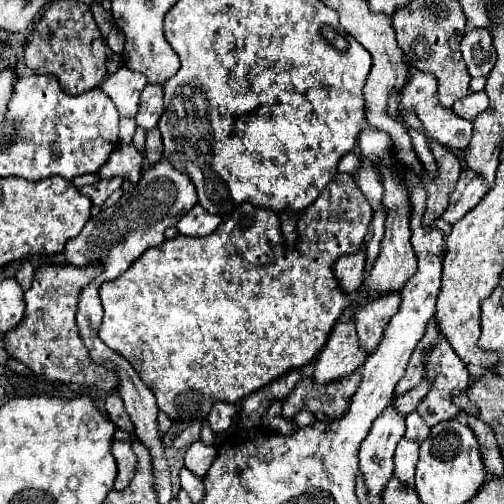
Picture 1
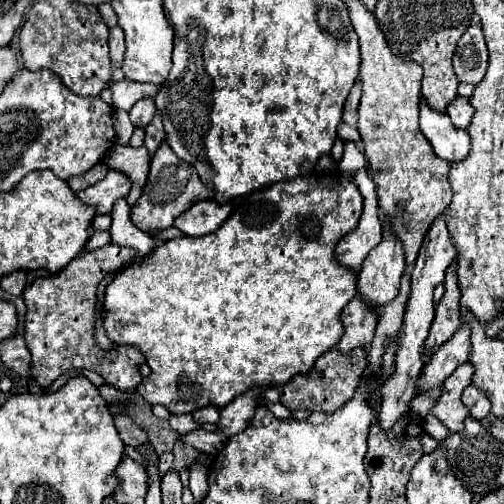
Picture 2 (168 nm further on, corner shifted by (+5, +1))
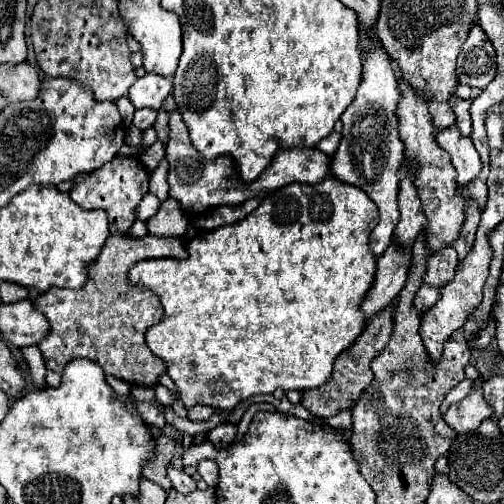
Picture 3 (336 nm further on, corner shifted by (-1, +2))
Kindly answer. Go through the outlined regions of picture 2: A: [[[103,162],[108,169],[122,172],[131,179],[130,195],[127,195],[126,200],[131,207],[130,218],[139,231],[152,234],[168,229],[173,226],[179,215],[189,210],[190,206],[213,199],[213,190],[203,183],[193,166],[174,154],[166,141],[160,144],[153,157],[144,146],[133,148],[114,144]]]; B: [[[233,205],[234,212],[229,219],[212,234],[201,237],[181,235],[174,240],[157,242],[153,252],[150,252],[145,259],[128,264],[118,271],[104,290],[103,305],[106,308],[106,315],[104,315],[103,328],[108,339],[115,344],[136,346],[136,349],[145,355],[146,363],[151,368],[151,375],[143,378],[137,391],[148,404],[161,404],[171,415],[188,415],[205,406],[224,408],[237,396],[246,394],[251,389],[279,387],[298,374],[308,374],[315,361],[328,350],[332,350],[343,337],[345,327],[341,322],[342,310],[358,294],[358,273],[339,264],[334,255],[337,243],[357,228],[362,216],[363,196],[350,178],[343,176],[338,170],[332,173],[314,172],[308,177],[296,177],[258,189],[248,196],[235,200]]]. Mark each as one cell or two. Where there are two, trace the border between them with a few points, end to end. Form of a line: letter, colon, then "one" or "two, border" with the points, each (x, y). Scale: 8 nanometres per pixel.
A: two, border (152, 157), (146, 181), (133, 208)
B: one

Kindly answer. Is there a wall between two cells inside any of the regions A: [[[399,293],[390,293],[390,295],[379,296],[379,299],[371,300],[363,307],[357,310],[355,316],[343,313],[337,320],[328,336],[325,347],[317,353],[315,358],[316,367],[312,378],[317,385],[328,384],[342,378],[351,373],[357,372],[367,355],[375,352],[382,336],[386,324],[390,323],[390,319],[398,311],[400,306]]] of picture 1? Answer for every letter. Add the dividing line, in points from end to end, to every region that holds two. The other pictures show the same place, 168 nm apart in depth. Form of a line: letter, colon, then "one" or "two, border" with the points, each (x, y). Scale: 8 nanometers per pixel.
A: two, border (354, 317), (358, 343), (367, 354)

